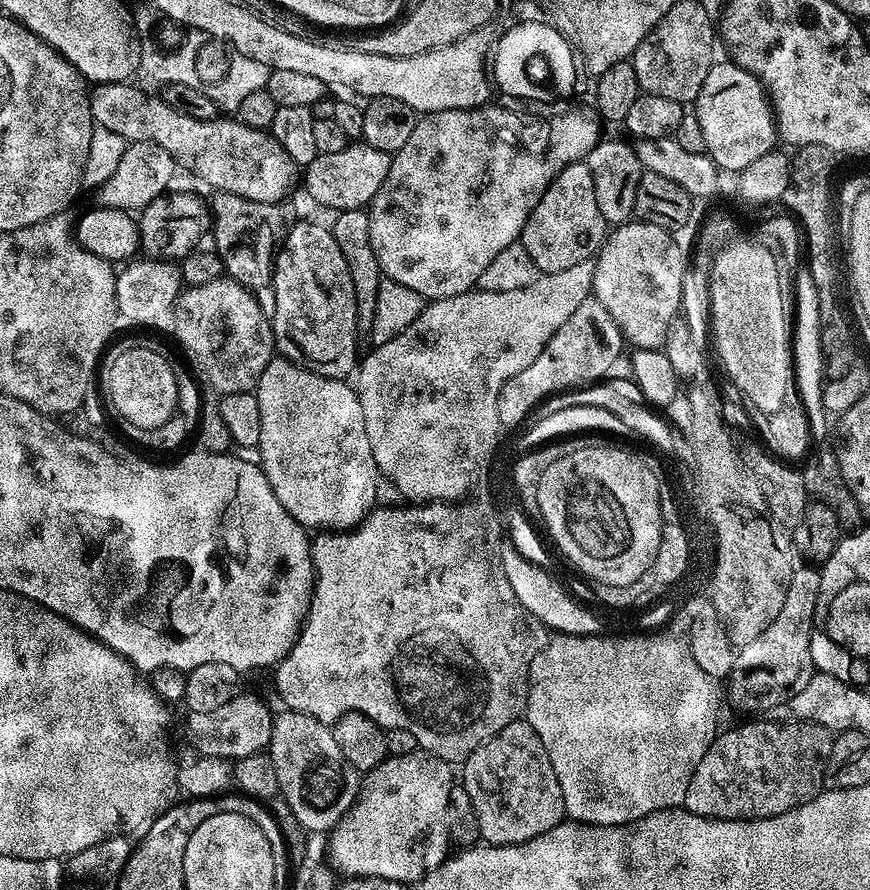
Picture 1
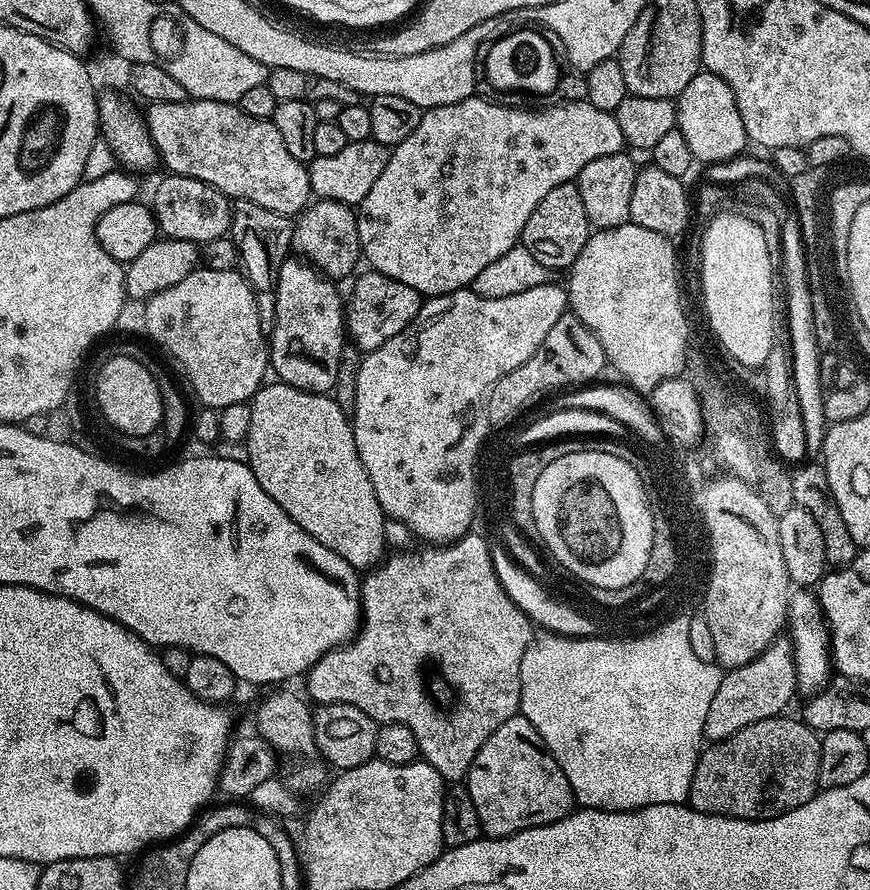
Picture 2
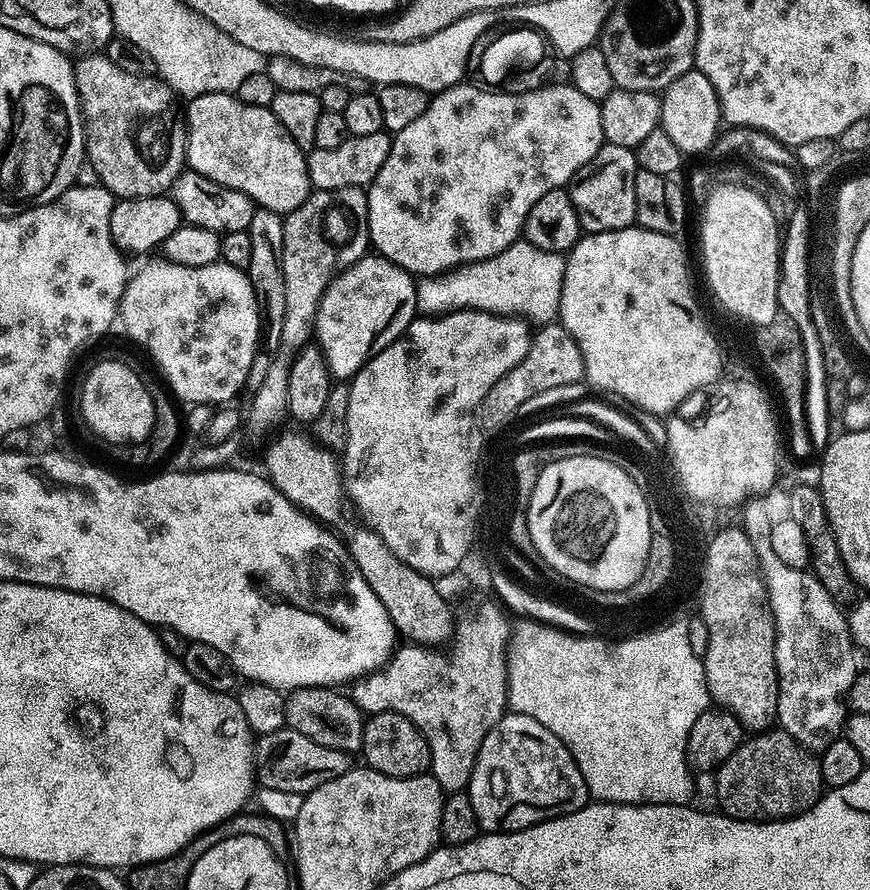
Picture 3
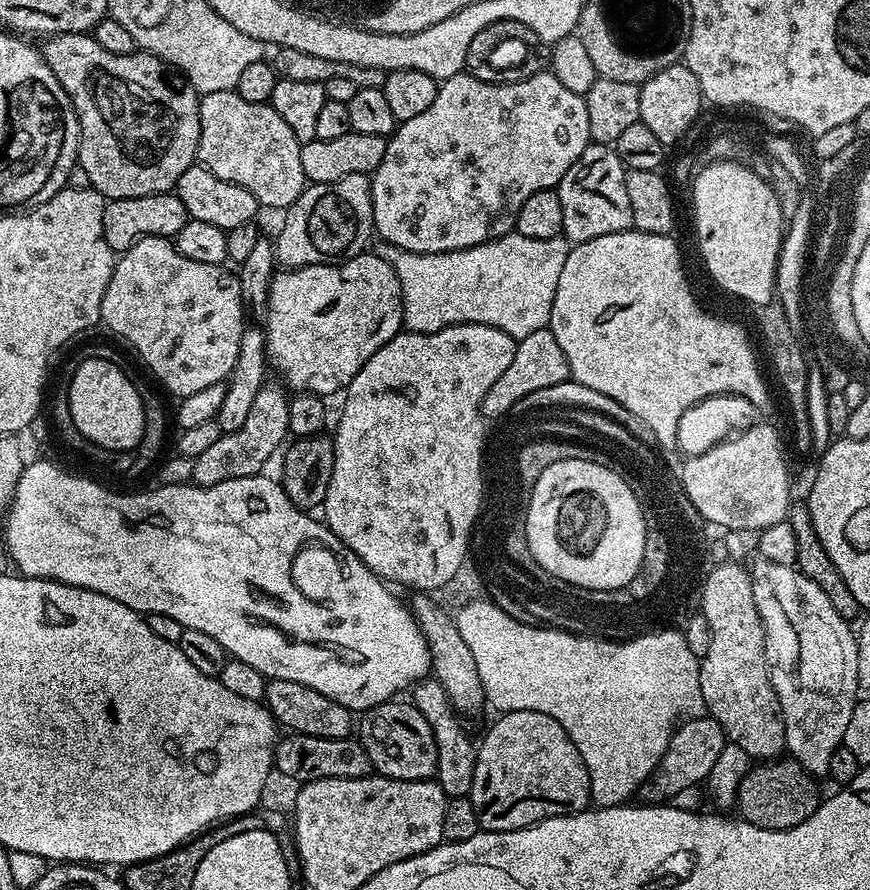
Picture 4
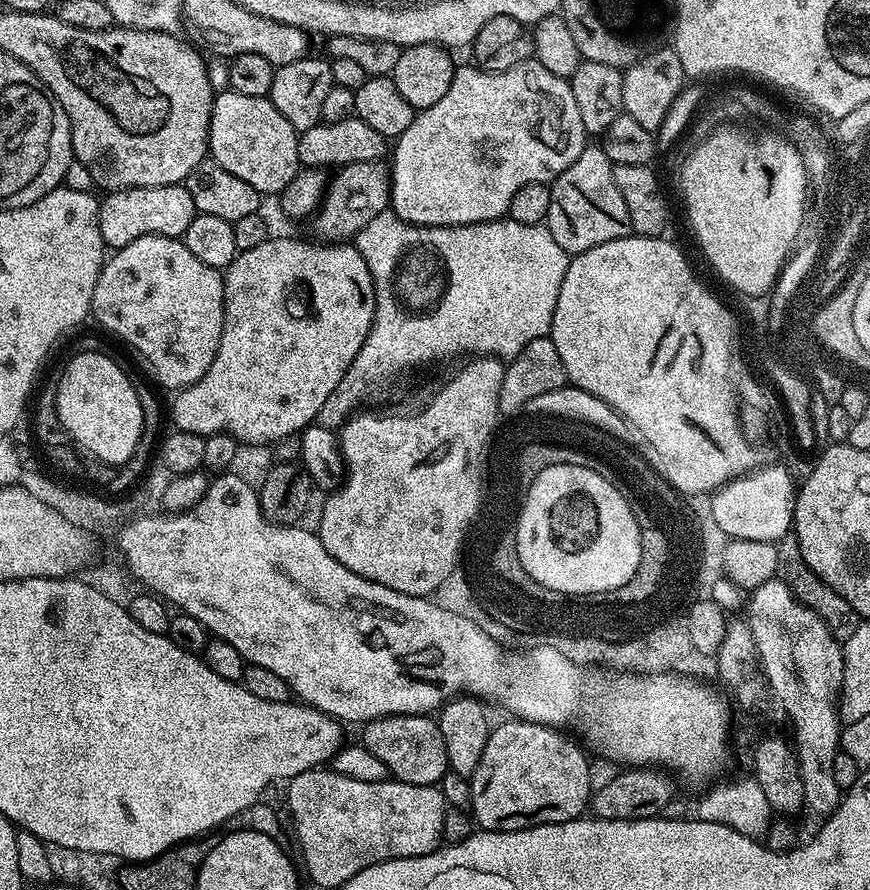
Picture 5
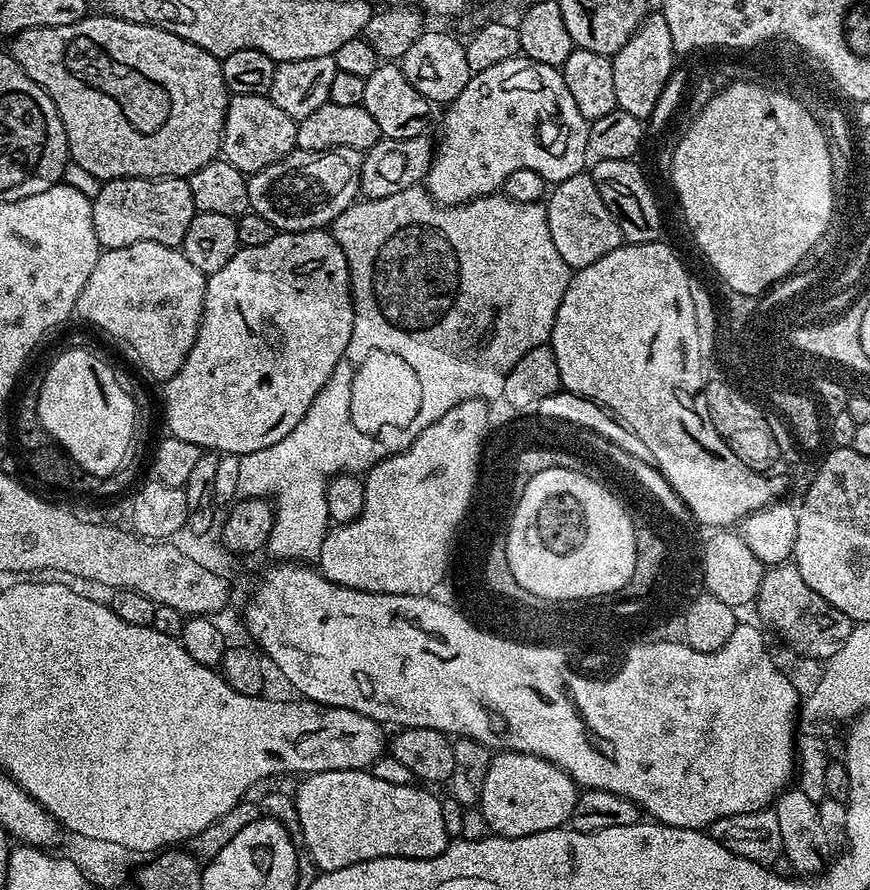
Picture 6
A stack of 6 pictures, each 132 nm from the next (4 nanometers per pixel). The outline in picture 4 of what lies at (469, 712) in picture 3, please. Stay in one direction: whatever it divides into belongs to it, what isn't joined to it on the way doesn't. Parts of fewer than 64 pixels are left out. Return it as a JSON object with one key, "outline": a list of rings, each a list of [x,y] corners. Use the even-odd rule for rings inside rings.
{"outline":[[[425,678],[415,685],[410,692],[411,703],[430,722],[430,730],[434,730],[434,742],[438,746],[438,766],[434,777],[445,797],[468,796],[474,782],[474,766],[476,765],[477,745],[472,744],[468,732],[463,728],[461,717],[452,709],[452,703],[446,698],[446,690],[435,678]]]}

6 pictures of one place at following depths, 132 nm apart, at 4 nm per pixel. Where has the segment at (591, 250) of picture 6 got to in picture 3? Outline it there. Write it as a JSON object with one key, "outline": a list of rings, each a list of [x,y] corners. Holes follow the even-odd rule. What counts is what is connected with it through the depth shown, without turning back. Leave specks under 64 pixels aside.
{"outline":[[[605,142],[598,154],[594,154],[594,158],[590,158],[590,162],[586,162],[586,166],[572,176],[566,191],[574,202],[578,222],[585,233],[613,232],[636,224],[634,178],[637,171],[633,149]]]}

